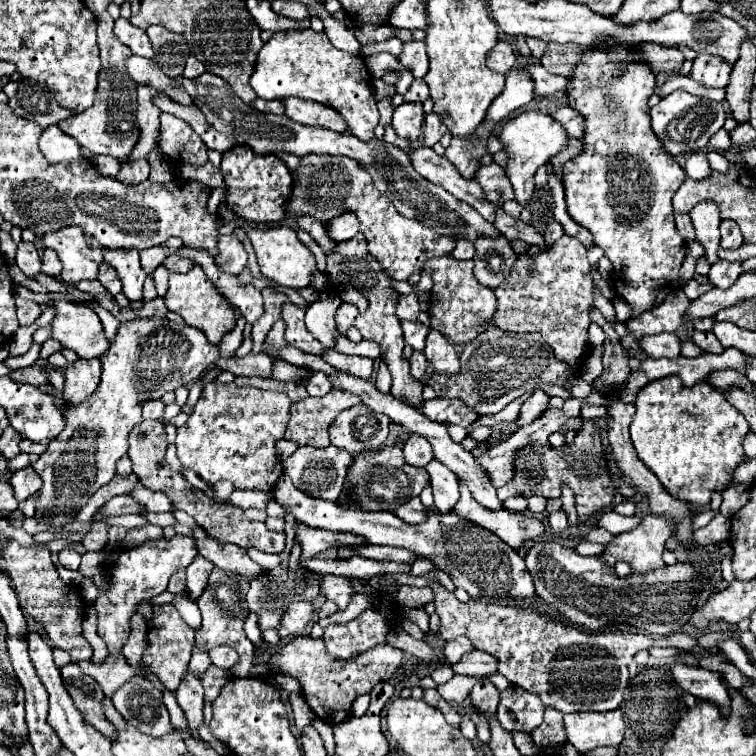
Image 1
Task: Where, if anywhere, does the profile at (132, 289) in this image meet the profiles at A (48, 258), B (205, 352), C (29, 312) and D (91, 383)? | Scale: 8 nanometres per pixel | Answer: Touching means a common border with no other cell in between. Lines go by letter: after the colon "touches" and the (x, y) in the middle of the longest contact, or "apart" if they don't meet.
A: apart
B: apart
C: apart
D: apart

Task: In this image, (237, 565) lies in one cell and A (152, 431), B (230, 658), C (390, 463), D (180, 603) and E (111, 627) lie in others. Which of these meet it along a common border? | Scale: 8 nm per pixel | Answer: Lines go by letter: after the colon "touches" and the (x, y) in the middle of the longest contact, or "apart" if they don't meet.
A: touches (219, 540)
B: apart
C: apart
D: apart
E: touches (195, 544)

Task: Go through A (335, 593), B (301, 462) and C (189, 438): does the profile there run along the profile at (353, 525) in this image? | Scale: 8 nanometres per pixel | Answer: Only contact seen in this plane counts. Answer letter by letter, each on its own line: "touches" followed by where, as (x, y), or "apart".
A: apart
B: touches (306, 492)
C: touches (276, 482)

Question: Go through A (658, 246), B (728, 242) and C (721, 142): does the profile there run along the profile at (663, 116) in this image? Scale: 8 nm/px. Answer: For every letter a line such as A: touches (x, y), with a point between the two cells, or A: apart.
A: touches (658, 137)
B: apart
C: touches (711, 136)

